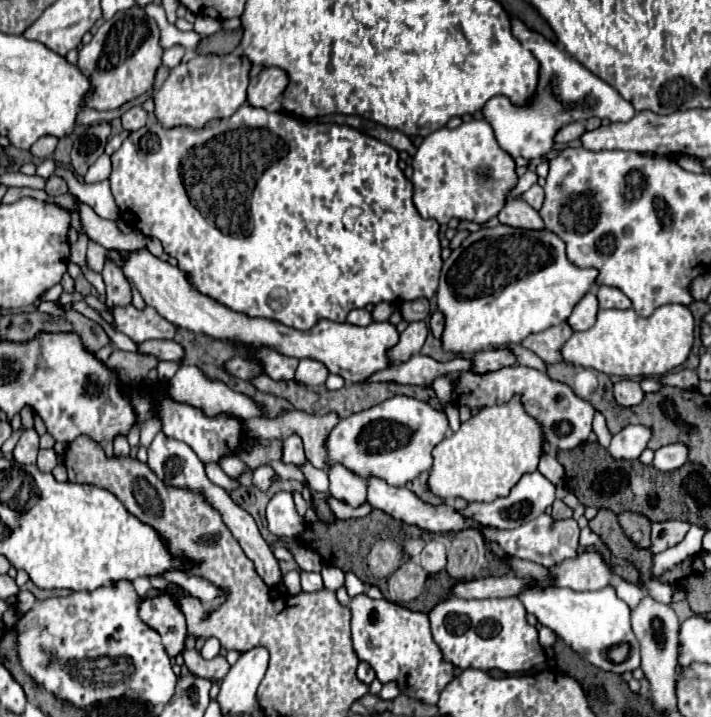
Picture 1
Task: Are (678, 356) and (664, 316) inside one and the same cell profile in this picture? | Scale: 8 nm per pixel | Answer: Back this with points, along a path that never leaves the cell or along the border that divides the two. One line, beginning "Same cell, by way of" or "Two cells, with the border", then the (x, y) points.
Same cell, by way of (680, 333)

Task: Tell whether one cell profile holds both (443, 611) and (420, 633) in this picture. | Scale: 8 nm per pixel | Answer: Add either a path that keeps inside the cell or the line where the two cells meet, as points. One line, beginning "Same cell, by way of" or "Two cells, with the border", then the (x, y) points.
Two cells, with the border (427, 613), (434, 642), (440, 647), (443, 659), (453, 664), (457, 671)

